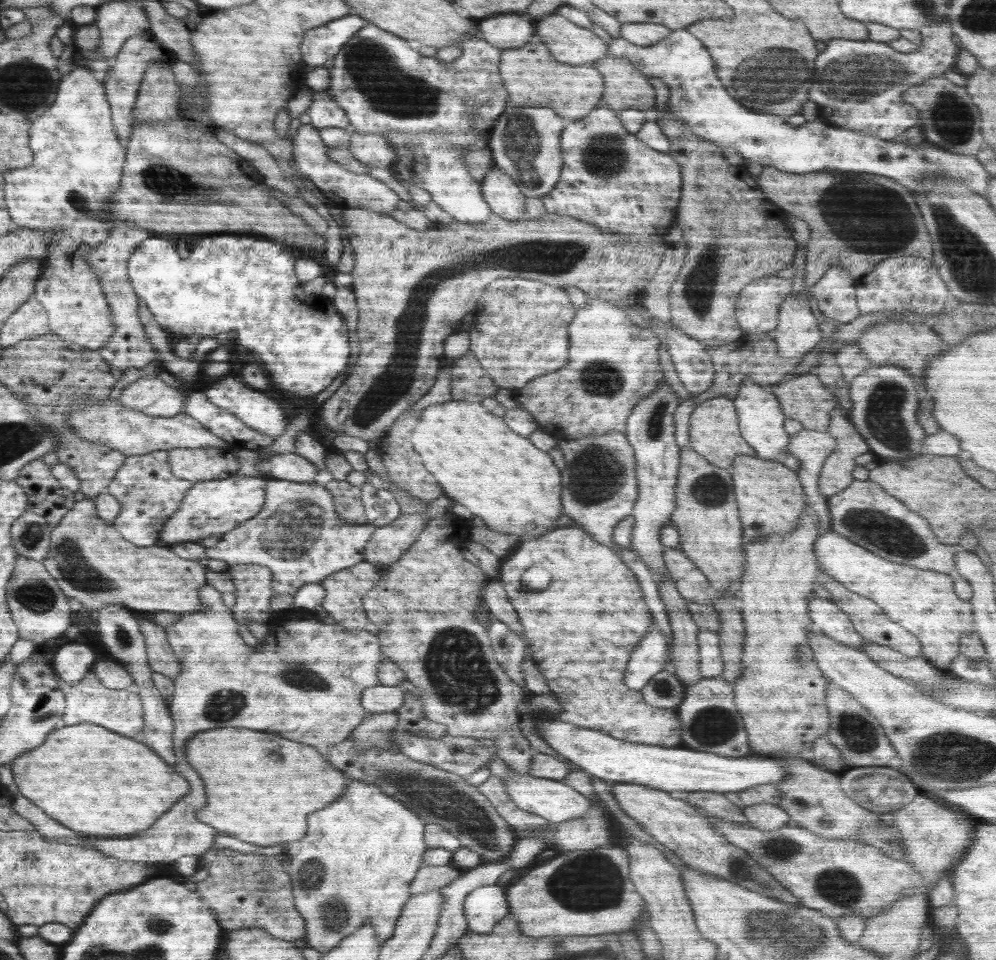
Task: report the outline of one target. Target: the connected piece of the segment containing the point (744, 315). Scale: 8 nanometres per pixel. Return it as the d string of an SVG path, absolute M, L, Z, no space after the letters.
M778 276L746 284L734 304L738 328L750 334L771 334L778 326L778 311L786 296L790 296L792 287L793 280Z

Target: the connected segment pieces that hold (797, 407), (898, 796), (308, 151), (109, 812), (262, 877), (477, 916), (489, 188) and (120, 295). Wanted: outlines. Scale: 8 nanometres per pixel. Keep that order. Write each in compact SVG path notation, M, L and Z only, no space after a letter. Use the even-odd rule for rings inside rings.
M804 373L771 385L786 418L802 423L804 429L825 431L830 411L838 406L834 392L821 383L818 375Z
M856 767L840 773L840 787L858 806L870 809L870 812L876 812L881 815L890 812L896 812L900 808L904 808L906 804L919 794L920 789L917 788L904 774L894 768L878 767ZM886 774L886 776L884 776ZM892 774L892 776L890 776Z
M310 123L302 125L293 137L293 158L300 172L314 183L326 200L338 207L345 208L367 208L381 214L388 214L397 208L400 197L390 189L384 182L370 177L368 174L358 174L342 168L336 160L327 155L328 146L318 136L317 129Z
M64 725L49 732L47 738L38 748L14 758L8 767L18 794L76 832L94 836L138 834L152 826L152 822L156 822L190 790L188 782L164 764L148 746L102 725Z
M221 849L209 863L208 877L196 885L198 896L217 914L217 921L225 932L261 928L280 940L295 941L300 938L306 941L305 922L295 907L287 867L271 856Z
M496 885L475 888L464 899L463 913L468 930L488 934L500 920L510 914L504 889Z
M493 165L481 180L482 196L491 212L504 220L525 218L526 197L520 192L512 176Z
M122 224L121 226L114 226L110 236L106 242L100 244L92 254L86 257L86 263L93 265L98 272L98 277L102 280L103 288L109 304L111 306L113 320L117 322L118 330L114 338L110 340L110 344L98 352L98 355L107 362L108 365L117 366L120 370L130 367L145 368L148 366L162 366L161 361L156 355L155 346L148 341L148 335L140 323L138 316L138 302L139 298L130 279L128 279L128 257L131 252L143 241L152 234L147 230L142 230L139 226L129 226L129 224Z

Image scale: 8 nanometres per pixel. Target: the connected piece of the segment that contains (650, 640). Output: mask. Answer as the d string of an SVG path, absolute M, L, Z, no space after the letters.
M656 618L642 638L642 644L630 654L630 662L624 674L624 682L632 691L641 691L648 681L665 667L666 652L669 646L664 633L660 631Z

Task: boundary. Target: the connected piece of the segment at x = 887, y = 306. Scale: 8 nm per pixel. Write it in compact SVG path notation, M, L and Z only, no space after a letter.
M893 256L884 260L869 274L858 278L855 288L860 314L865 315L882 310L911 312L912 316L906 318L909 323L929 323L930 318L944 309L944 303L950 296L936 264L931 258L919 256Z

